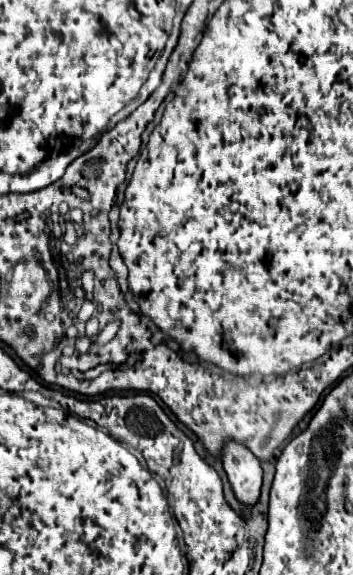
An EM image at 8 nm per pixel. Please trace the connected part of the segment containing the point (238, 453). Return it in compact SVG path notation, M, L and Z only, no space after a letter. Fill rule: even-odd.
M228 439L222 447L222 465L228 473L236 497L244 505L254 505L260 497L262 487L260 461L242 443Z

